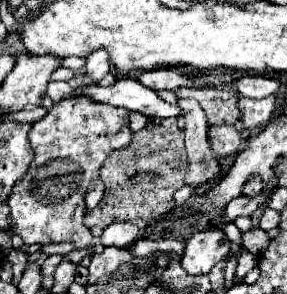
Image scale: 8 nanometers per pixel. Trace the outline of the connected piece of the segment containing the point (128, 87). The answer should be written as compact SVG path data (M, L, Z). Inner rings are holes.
M119 79L111 87L99 87L99 85L89 85L79 91L73 91L73 95L87 95L93 97L93 101L109 103L115 107L125 107L131 111L137 111L145 115L147 119L167 119L167 117L181 117L185 111L179 105L171 105L163 101L153 89L141 85L135 79Z

